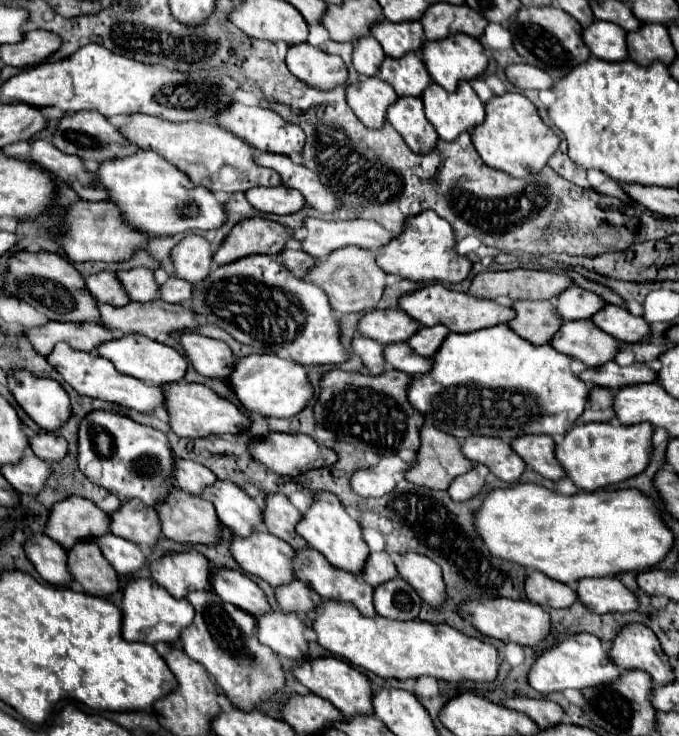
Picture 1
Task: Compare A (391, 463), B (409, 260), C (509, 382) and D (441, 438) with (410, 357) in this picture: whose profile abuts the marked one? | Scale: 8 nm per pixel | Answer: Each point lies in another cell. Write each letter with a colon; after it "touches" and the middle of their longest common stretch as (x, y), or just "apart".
A: apart
B: apart
C: touches (424, 372)
D: apart

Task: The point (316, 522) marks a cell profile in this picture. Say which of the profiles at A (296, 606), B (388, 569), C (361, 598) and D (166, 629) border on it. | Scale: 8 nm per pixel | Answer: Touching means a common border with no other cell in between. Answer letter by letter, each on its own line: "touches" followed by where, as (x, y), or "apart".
A: apart
B: touches (365, 564)
C: touches (331, 564)
D: apart

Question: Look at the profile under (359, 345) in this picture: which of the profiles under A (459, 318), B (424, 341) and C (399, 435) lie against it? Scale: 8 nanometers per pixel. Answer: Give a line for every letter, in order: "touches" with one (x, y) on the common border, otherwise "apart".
A: apart
B: apart
C: touches (377, 374)

